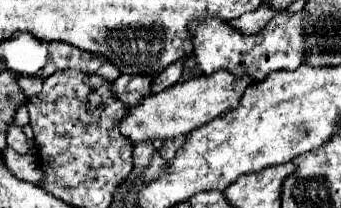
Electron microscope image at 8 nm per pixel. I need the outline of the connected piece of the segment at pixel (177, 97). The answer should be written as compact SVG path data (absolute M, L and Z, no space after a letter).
M217 70L211 76L195 76L185 82L177 82L175 86L171 86L159 94L151 94L139 106L129 108L129 114L119 124L119 130L127 138L131 138L133 144L137 144L141 140L155 140L155 138L167 140L167 138L175 138L179 134L189 134L191 130L205 126L211 120L215 120L217 116L237 108L245 88L253 82L255 80L251 76L237 78L227 70Z

